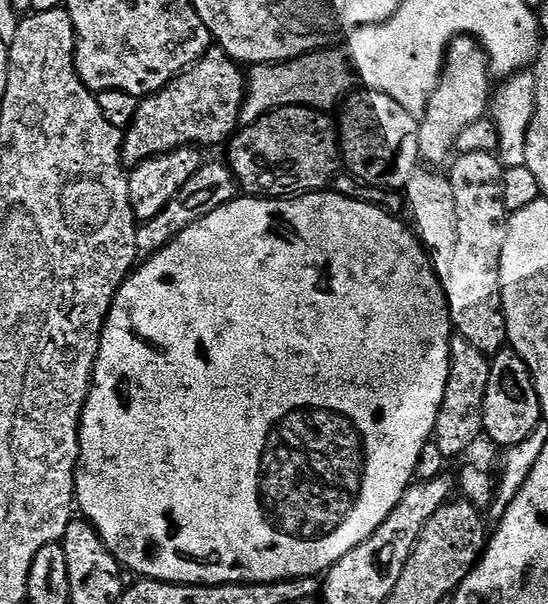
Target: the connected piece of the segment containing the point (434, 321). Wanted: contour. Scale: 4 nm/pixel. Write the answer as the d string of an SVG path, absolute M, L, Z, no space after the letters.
M317 190L317 191L314 191L314 192L310 192L310 193L307 193L307 194L300 194L300 195L297 195L297 196L296 196L296 197L295 197L295 198L256 198L256 199L260 199L260 200L243 200L243 198L237 198L237 199L234 199L234 200L232 200L232 201L230 201L230 202L229 202L229 203L228 203L228 204L224 204L224 205L223 205L223 206L222 206L222 207L220 207L220 208L219 208L219 209L218 209L218 210L214 210L214 211L213 211L213 212L212 212L212 213L211 213L211 214L209 214L209 216L207 216L207 217L206 217L206 218L202 218L202 219L201 219L201 220L199 220L199 222L198 222L198 223L196 223L196 224L192 224L192 225L190 225L190 227L188 227L188 228L187 228L187 229L186 229L186 230L185 230L185 232L183 232L183 233L182 233L182 234L178 234L178 238L174 238L174 239L173 239L173 240L171 240L171 242L169 242L169 243L168 243L168 244L167 244L167 245L166 245L166 247L164 247L164 248L163 248L163 250L162 250L162 251L160 251L160 252L156 252L156 253L155 253L155 254L153 254L153 256L150 256L150 257L147 257L147 259L145 259L145 260L144 260L144 261L143 261L143 263L144 263L144 265L142 265L142 266L141 266L141 268L140 268L140 265L139 265L139 267L137 267L137 268L136 268L136 269L135 269L135 270L133 270L133 271L131 271L131 272L129 272L129 273L128 273L128 276L127 276L127 277L126 277L126 279L124 279L124 284L123 284L123 286L121 286L121 288L119 288L119 290L118 290L118 291L117 291L117 292L116 292L116 296L115 296L115 297L114 297L114 298L113 298L113 300L112 300L112 305L111 305L111 306L110 306L110 310L109 310L109 311L108 311L108 316L107 316L107 318L105 318L105 319L104 319L104 329L103 329L103 330L102 330L102 334L101 334L101 335L100 335L100 349L99 349L99 350L98 350L98 354L97 354L97 355L96 355L96 370L95 370L95 372L93 372L93 374L92 374L92 389L91 389L91 390L89 390L89 392L88 392L88 397L87 397L87 398L86 398L86 402L85 402L85 403L84 403L84 409L83 409L83 410L82 410L82 414L81 414L81 415L80 415L80 462L79 462L79 465L78 465L78 467L77 467L77 469L76 469L76 495L75 495L75 497L74 497L74 500L75 500L75 503L76 503L76 504L77 504L77 505L78 505L78 508L79 508L79 511L80 511L80 508L81 508L81 510L82 510L82 511L84 511L84 512L81 512L81 513L82 513L82 516L83 516L83 519L85 519L85 520L87 520L87 521L88 521L88 523L89 523L89 524L91 524L91 525L92 525L92 527L93 527L93 528L95 528L95 529L96 529L96 533L97 533L97 534L99 534L99 535L100 535L100 537L101 537L101 538L102 538L102 542L103 542L103 543L104 543L104 544L105 544L105 546L107 546L107 548L109 548L109 549L110 549L110 550L111 550L111 551L112 551L112 553L113 553L113 554L114 554L114 558L115 558L115 559L116 559L116 561L117 561L117 562L118 562L118 563L119 563L119 564L120 564L120 565L121 565L121 566L123 566L123 567L124 567L124 568L125 568L125 569L127 569L127 571L128 571L128 572L129 572L129 573L131 573L131 572L130 572L130 571L132 571L132 572L137 572L137 573L136 573L136 574L135 574L135 575L136 575L136 576L137 576L137 577L140 577L140 578L147 578L147 579L149 579L149 580L165 580L165 582L166 582L166 583L167 583L167 584L182 584L182 585L185 585L185 584L199 584L199 585L201 585L201 586L215 586L215 585L217 585L217 584L269 584L269 583L270 583L270 582L274 582L274 581L275 581L275 580L297 580L297 579L298 579L298 578L302 578L302 577L303 577L303 576L314 576L314 577L319 577L319 576L320 576L320 575L321 575L321 574L323 574L323 573L325 573L325 572L327 572L327 571L328 571L328 569L330 569L330 568L332 568L332 567L333 567L333 566L334 566L334 562L338 562L338 558L343 558L343 556L345 556L345 555L346 555L346 554L350 554L350 550L354 550L354 546L358 546L358 545L359 545L359 544L361 544L361 543L362 543L362 542L366 542L366 538L370 538L370 534L374 534L374 530L378 530L378 526L382 526L382 522L386 522L386 518L390 518L390 514L391 514L391 513L392 513L392 512L393 512L393 510L394 510L394 509L396 509L396 507L397 507L397 506L398 506L398 502L399 502L399 501L400 501L400 499L401 499L401 498L402 498L402 494L406 494L406 490L407 490L407 489L408 489L408 488L409 488L409 486L411 486L411 484L413 484L413 483L414 483L414 477L415 477L415 475L416 475L416 467L417 467L417 466L418 466L418 460L419 460L419 456L420 456L420 455L421 455L421 454L422 454L422 452L423 452L423 448L424 448L424 447L425 447L425 446L427 446L427 444L429 444L429 443L430 443L430 441L431 441L431 440L432 440L432 439L433 439L433 436L434 436L434 433L435 433L435 430L436 430L436 419L437 419L437 418L438 418L438 410L439 410L439 409L440 409L440 407L441 407L441 406L442 406L442 398L443 398L443 397L444 397L444 395L445 395L445 394L446 394L446 382L447 382L447 381L448 381L448 379L449 379L449 378L450 378L450 358L451 358L451 357L452 357L452 338L453 338L453 335L454 335L454 329L453 329L453 326L452 326L452 318L451 318L451 316L449 316L449 315L448 315L448 298L447 298L447 296L445 296L445 294L444 294L444 285L443 285L443 283L442 283L442 280L441 280L441 277L440 277L440 276L439 276L439 275L438 275L438 273L437 273L437 271L436 271L436 269L435 269L435 268L433 268L433 267L432 267L432 262L431 262L431 259L430 259L430 256L429 256L429 253L428 253L428 252L427 252L427 251L426 251L426 249L425 249L425 247L424 247L424 245L423 245L423 244L421 244L421 243L420 243L420 241L419 241L419 239L417 239L417 237L416 237L416 236L415 236L415 235L414 235L414 232L413 232L413 229L412 229L412 228L411 228L411 227L409 227L409 225L408 225L408 224L407 224L407 223L405 223L405 224L406 224L406 225L404 225L404 224L403 224L403 222L402 222L402 221L400 221L400 218L397 218L397 217L396 217L396 216L395 216L395 215L393 215L393 213L391 213L391 212L383 212L383 210L382 210L382 209L381 209L381 208L375 208L375 206L374 206L374 205L373 205L373 204L367 204L367 203L366 203L366 202L358 202L358 201L357 201L357 200L349 200L349 199L348 199L348 197L347 197L347 196L341 196L341 195L340 195L340 193L339 193L339 192L337 192L337 191L335 191L335 190Z

